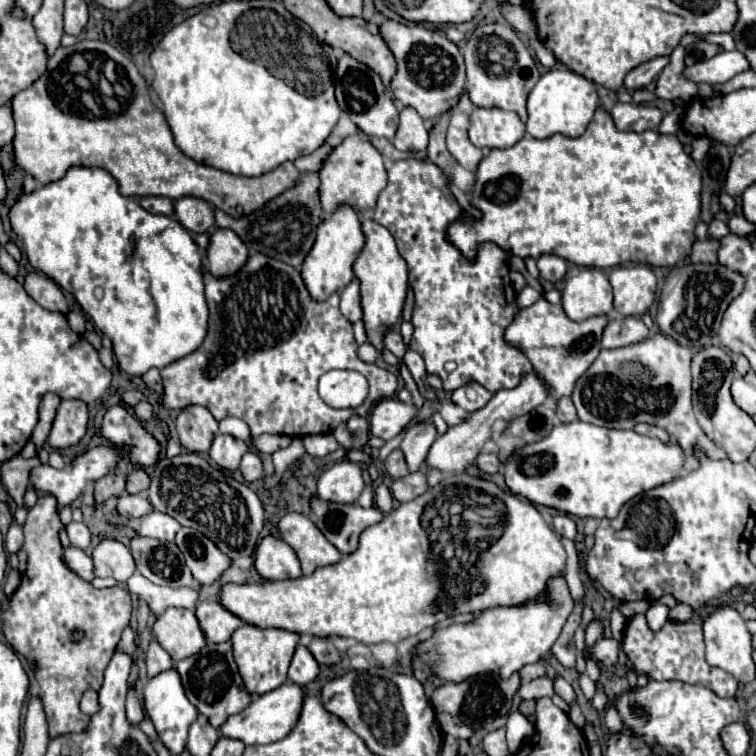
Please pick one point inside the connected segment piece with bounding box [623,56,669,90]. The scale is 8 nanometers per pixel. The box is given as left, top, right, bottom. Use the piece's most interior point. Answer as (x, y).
(645, 73)

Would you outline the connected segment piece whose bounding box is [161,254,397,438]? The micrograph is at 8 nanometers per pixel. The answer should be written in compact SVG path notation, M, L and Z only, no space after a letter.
M255 254L237 274L229 278L215 278L205 272L205 296L209 306L209 336L197 352L161 370L161 400L165 408L181 410L191 404L201 404L217 420L227 416L241 418L247 422L251 436L285 434L291 438L303 438L309 434L329 434L353 416L353 410L335 410L317 394L317 380L333 368L357 370L367 378L369 396L355 410L359 416L369 416L375 402L395 394L397 376L377 364L367 364L357 356L359 344L355 342L351 322L347 322L347 318L339 312L339 294L333 294L325 302L315 302L293 266Z

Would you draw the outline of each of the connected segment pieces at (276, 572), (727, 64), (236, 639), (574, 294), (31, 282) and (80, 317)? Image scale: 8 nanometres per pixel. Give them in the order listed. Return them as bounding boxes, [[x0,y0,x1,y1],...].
[[255,536,301,580],[685,50,749,84],[231,624,299,696],[561,268,613,322],[25,272,69,312],[67,311,86,334]]

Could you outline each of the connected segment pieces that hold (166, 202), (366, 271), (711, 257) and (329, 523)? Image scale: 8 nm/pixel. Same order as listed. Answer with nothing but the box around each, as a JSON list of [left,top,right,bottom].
[[139,196,175,216],[353,218,407,352],[691,240,719,264],[311,496,383,554]]

